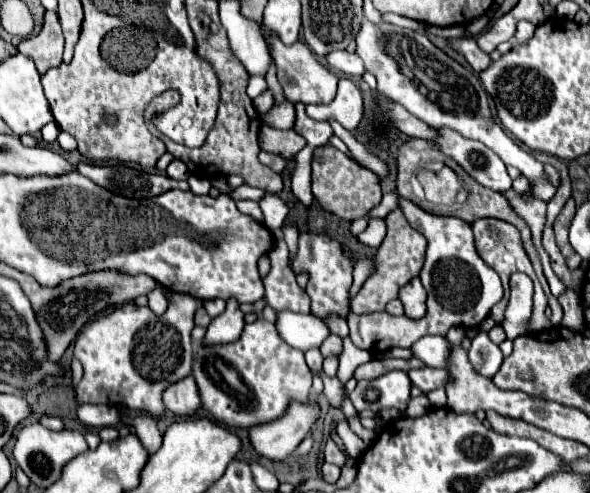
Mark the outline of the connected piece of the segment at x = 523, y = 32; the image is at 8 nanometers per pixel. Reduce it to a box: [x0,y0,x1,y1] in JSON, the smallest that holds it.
[517,22,535,46]

